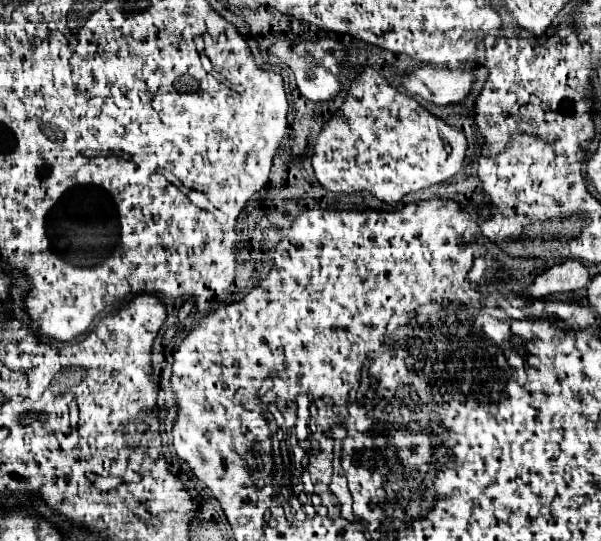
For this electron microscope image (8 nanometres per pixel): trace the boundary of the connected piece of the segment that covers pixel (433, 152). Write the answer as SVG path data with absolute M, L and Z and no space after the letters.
M365 68L359 74L359 78L347 86L347 100L343 102L343 108L335 114L333 120L329 120L329 124L319 134L313 154L313 168L317 180L327 190L333 192L371 190L379 200L393 206L409 192L439 184L455 176L461 170L465 150L467 142L463 132L447 126L441 118L427 112L411 96L397 92L377 70Z

